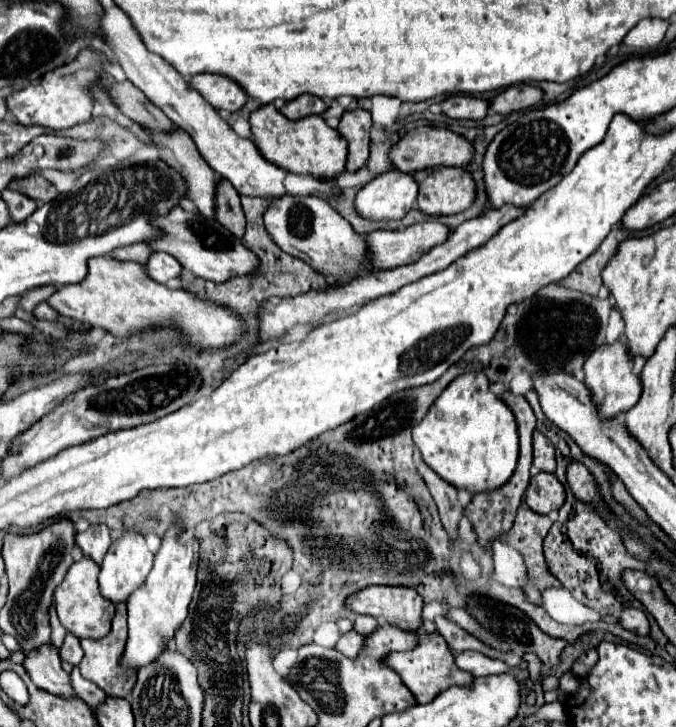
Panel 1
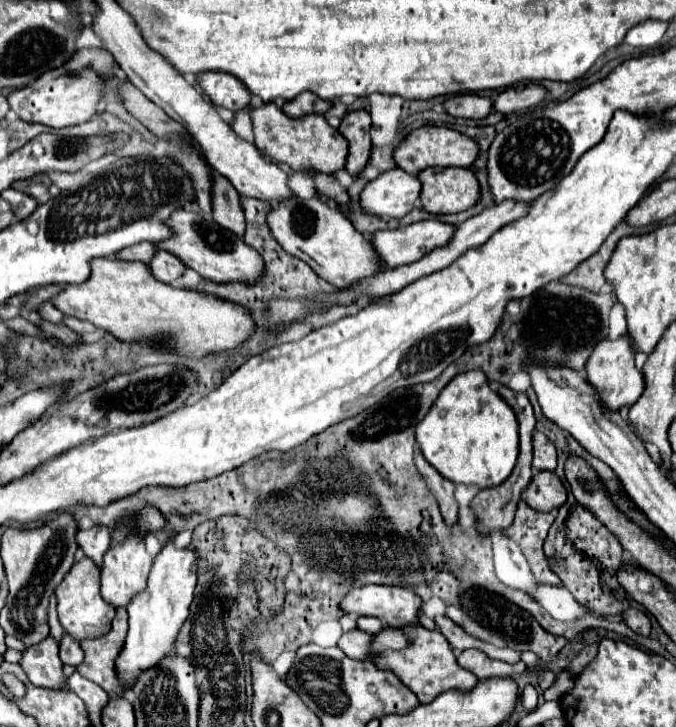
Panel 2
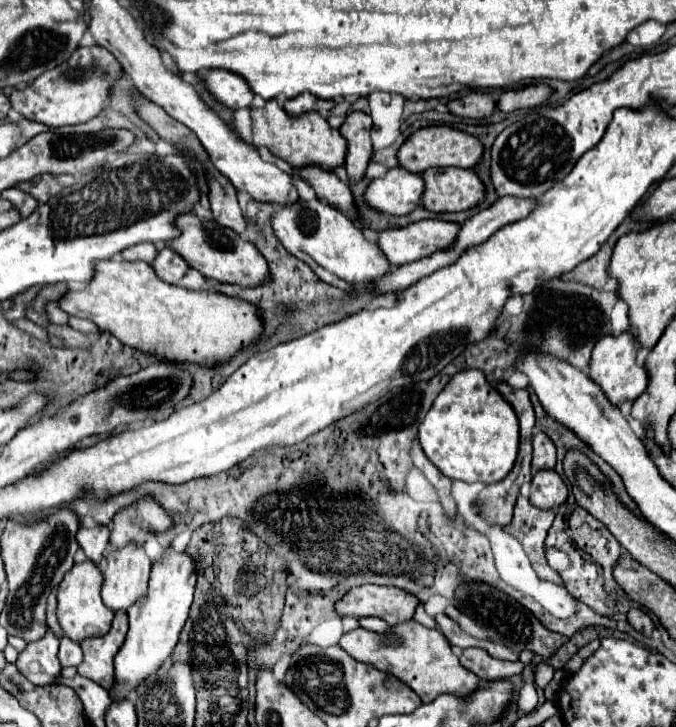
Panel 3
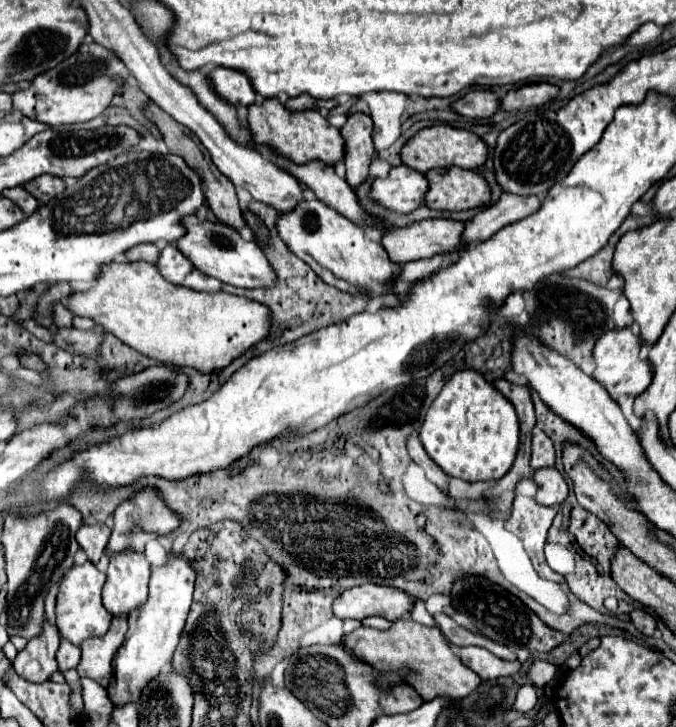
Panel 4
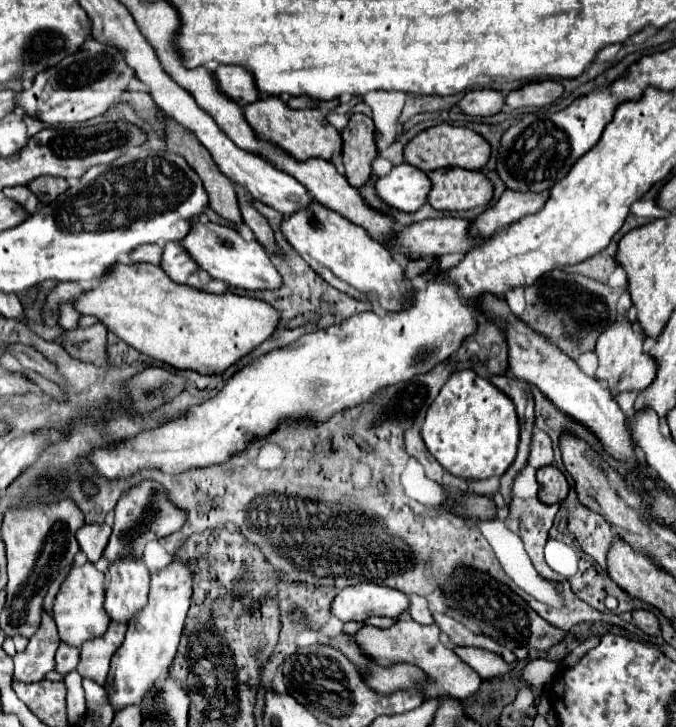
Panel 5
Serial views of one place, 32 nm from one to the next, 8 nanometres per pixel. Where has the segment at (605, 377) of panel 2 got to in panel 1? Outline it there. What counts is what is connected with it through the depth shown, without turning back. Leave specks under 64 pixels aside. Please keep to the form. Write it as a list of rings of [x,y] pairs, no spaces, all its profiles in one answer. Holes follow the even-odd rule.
[[[614,342],[610,346],[596,348],[588,360],[584,362],[584,384],[590,388],[592,400],[598,406],[598,414],[602,420],[616,418],[620,412],[628,412],[640,398],[640,380],[632,374],[632,356],[628,354],[628,348],[624,342]]]

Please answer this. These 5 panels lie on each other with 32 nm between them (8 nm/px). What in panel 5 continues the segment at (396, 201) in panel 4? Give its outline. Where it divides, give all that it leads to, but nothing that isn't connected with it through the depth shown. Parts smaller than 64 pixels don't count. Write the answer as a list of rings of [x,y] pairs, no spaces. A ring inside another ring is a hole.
[[[410,164],[394,166],[388,176],[378,178],[374,184],[376,196],[400,212],[416,212],[426,202],[430,186],[430,178]]]

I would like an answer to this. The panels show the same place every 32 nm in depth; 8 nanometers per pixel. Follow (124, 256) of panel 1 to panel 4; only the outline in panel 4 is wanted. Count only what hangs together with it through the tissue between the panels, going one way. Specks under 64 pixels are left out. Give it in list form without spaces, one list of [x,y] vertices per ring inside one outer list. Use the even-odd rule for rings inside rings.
[[[140,244],[136,248],[130,248],[126,254],[126,260],[136,262],[136,260],[144,260],[144,262],[156,262],[160,256],[160,248],[156,244]]]

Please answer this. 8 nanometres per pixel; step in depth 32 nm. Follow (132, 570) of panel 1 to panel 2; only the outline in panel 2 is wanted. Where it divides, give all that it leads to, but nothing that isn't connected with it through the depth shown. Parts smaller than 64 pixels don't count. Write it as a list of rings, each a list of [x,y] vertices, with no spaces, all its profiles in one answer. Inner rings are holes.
[[[130,536],[124,540],[124,544],[112,544],[110,550],[104,556],[102,574],[100,574],[100,586],[102,586],[102,598],[112,606],[128,606],[134,594],[142,592],[146,586],[146,578],[152,566],[152,556],[146,552],[144,540],[140,536]]]

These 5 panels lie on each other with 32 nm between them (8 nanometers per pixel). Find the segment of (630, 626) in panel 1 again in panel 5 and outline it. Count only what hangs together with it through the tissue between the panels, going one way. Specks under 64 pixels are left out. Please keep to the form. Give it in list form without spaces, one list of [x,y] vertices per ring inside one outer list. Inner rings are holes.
[[[634,610],[632,612],[632,618],[634,618],[634,624],[648,636],[656,636],[660,632],[660,624],[658,624],[658,618],[648,612],[648,610]]]

